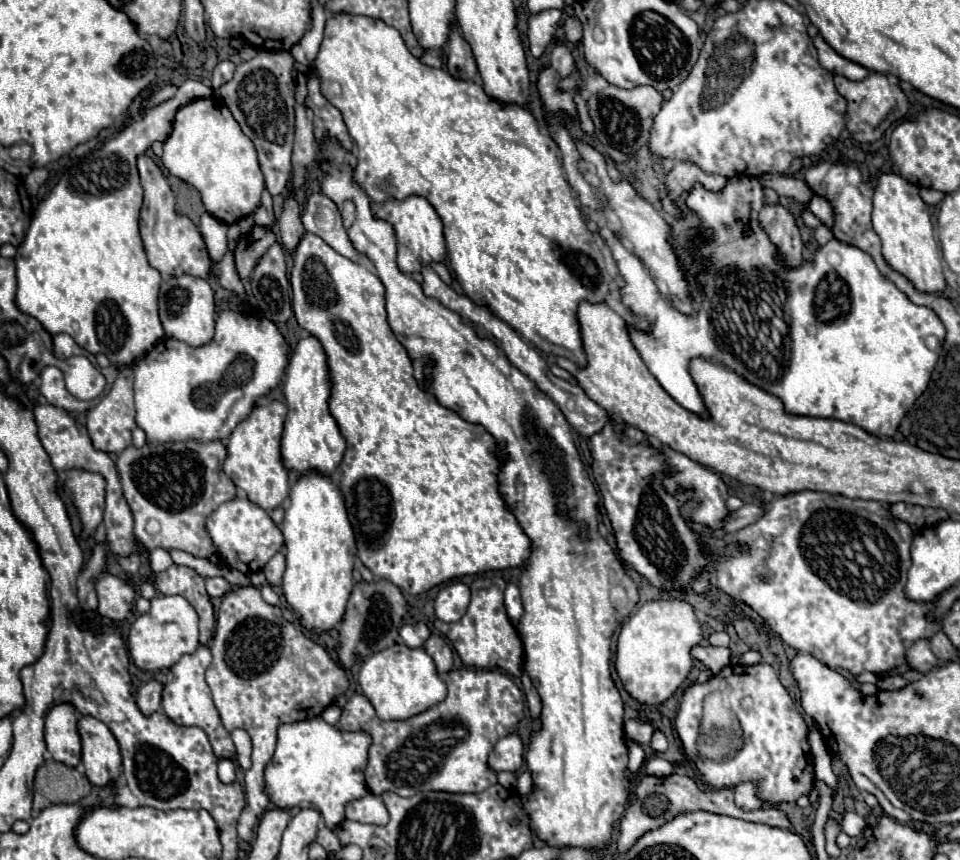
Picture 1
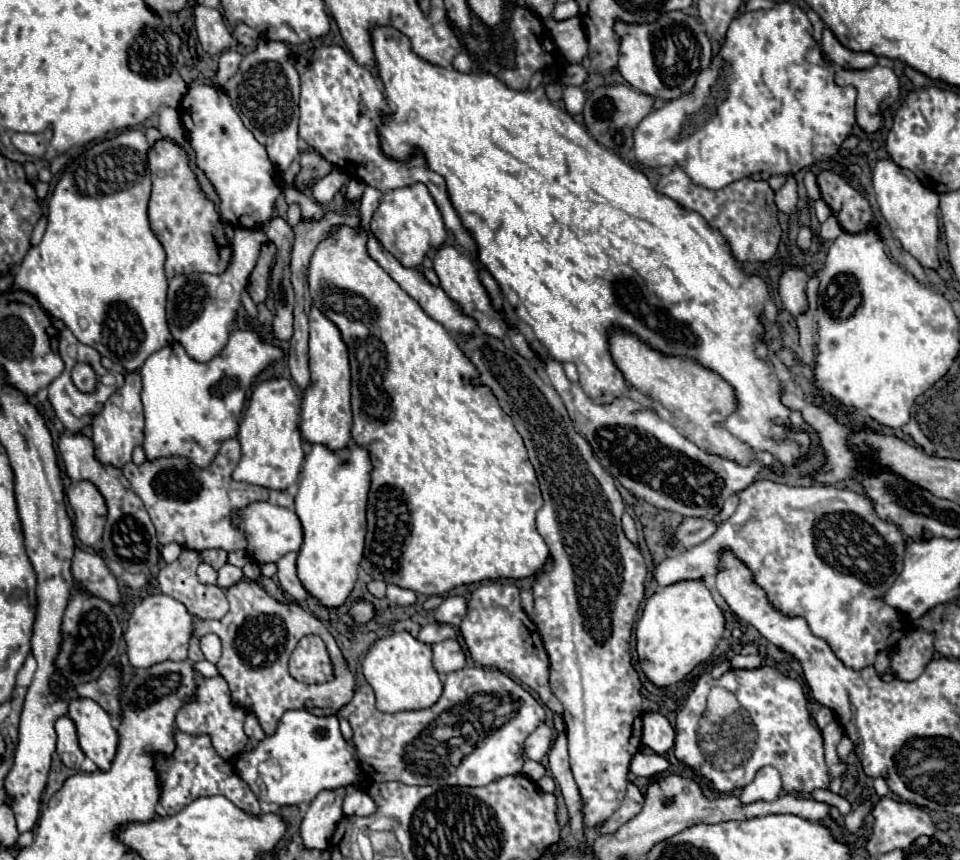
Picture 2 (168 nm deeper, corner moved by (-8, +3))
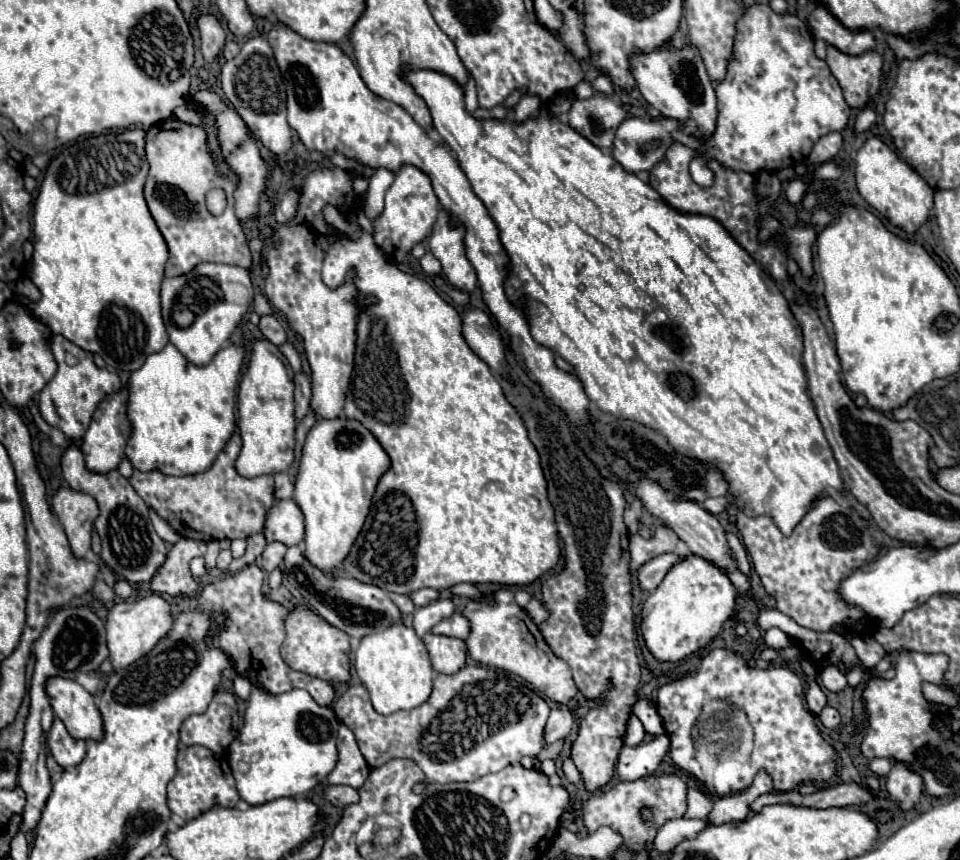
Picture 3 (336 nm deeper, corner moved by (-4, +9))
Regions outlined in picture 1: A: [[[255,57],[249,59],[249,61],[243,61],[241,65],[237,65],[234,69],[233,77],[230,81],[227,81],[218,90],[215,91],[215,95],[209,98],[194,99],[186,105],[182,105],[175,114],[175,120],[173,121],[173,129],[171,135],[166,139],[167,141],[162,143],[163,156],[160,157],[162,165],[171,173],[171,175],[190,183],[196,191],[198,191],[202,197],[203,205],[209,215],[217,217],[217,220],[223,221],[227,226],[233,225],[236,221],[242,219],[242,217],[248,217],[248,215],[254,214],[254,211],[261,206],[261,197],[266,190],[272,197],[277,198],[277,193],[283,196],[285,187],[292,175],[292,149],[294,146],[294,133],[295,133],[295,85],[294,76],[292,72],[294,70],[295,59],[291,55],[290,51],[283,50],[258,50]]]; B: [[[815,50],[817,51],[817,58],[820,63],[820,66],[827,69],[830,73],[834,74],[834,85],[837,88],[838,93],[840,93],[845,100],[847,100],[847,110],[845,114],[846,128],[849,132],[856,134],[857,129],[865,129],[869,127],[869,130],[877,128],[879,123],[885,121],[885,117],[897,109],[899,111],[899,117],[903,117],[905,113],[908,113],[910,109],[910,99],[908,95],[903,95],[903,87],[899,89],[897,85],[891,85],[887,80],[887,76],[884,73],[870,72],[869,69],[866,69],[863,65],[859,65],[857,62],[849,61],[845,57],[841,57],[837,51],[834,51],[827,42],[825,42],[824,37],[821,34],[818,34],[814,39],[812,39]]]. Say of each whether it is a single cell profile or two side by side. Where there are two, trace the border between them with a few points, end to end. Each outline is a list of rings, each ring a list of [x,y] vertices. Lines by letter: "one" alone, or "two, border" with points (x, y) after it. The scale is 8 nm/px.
A: two, border (214, 95), (228, 109), (241, 131), (252, 142), (266, 189)
B: two, border (869, 71), (860, 80), (851, 80), (841, 74), (834, 75)

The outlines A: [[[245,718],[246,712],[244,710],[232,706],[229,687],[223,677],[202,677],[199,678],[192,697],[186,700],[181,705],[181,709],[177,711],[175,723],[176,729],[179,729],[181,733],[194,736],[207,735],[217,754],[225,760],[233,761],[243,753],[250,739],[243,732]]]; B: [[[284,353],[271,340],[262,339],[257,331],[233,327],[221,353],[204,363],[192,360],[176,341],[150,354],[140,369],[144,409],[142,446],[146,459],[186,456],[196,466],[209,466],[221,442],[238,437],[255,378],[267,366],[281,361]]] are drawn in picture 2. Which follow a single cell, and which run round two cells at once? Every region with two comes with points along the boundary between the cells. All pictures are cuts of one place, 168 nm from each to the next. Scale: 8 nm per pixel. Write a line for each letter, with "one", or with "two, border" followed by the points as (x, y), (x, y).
A: one
B: one

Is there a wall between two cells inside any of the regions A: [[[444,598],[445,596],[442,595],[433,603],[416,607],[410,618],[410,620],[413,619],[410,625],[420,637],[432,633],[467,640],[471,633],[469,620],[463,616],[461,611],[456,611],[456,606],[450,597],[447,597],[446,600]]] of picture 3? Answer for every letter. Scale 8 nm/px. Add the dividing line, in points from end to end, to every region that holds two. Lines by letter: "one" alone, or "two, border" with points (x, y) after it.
A: two, border (456, 611), (437, 623), (431, 629), (432, 632)

